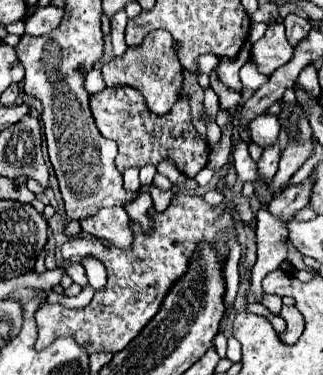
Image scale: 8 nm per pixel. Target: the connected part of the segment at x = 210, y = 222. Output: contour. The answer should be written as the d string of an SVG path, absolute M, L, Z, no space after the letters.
M179 194L171 200L169 208L159 214L151 210L155 218L155 228L149 236L143 236L141 228L131 222L135 232L135 242L129 252L115 248L109 242L93 242L93 240L67 240L61 246L64 259L79 255L95 256L107 268L107 286L105 290L93 296L93 302L83 310L67 310L59 304L43 302L35 312L37 324L37 342L35 350L47 348L59 336L71 336L79 348L87 354L93 352L119 352L123 350L141 330L143 326L157 314L165 294L179 280L185 270L189 256L195 252L199 240L207 240L213 244L223 256L229 254L227 238L235 236L235 224L223 204L209 206L200 196Z

